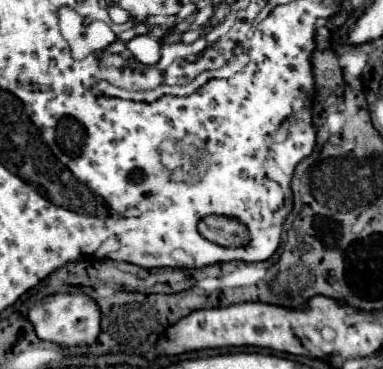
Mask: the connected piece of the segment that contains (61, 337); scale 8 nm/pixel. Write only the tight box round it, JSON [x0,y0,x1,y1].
[28,293,100,345]

